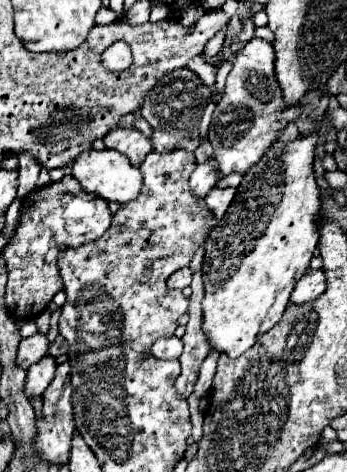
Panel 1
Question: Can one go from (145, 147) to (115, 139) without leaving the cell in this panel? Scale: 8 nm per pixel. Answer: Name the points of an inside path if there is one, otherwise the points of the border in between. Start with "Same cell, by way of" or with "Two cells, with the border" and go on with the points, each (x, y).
Same cell, by way of (117, 137)

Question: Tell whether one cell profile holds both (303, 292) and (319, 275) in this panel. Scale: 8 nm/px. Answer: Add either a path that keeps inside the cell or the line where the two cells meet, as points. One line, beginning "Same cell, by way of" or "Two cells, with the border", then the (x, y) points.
Same cell, by way of (307, 280)

